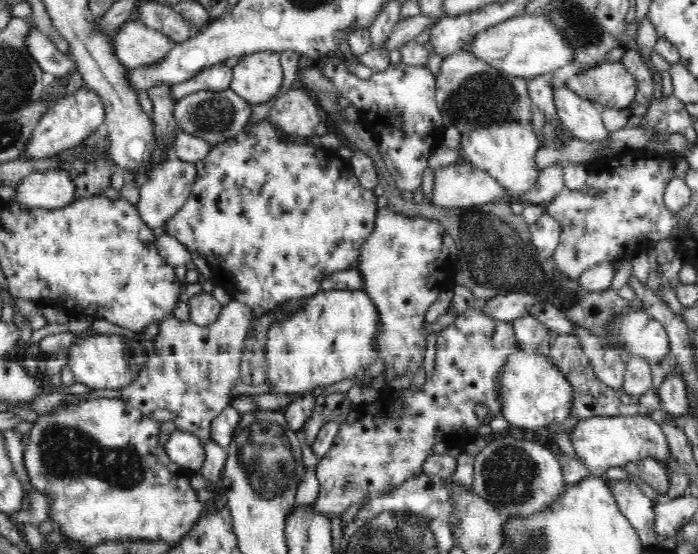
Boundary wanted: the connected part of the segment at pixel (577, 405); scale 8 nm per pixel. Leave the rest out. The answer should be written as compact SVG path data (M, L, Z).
M559 335L555 340L552 340L547 358L552 360L552 363L566 376L567 382L573 389L573 402L570 406L572 418L582 420L594 416L650 416L652 412L662 409L662 403L653 388L640 397L632 397L626 395L623 388L614 389L602 383L596 377L590 360L580 348L579 341L572 336Z

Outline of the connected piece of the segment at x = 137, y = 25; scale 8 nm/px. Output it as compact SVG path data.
M134 17L126 20L119 32L110 39L114 45L114 55L130 69L164 60L174 44L178 43L164 33L148 28Z

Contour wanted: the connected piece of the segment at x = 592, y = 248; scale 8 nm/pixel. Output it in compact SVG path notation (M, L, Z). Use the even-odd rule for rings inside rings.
M622 150L611 158L587 163L587 189L598 188L599 196L564 187L552 202L545 204L545 212L561 228L560 242L553 252L553 262L560 274L577 280L582 272L597 264L646 254L650 245L668 239L680 220L678 211L666 207L663 199L675 163L671 151L662 151L658 157L636 158L636 150Z

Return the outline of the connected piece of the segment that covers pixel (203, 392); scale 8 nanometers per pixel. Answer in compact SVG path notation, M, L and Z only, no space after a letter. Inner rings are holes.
M234 299L222 306L218 320L206 327L198 326L190 320L180 322L171 314L159 325L160 332L154 340L148 343L141 342L147 353L147 364L132 384L127 388L118 389L120 400L138 409L148 418L161 423L172 420L178 431L191 432L198 436L202 446L205 446L205 442L210 438L210 424L226 406L231 405L232 399L229 394L239 379L241 357L252 318L253 310L247 304Z

